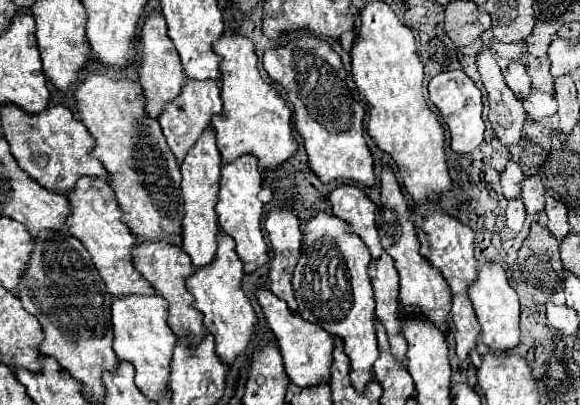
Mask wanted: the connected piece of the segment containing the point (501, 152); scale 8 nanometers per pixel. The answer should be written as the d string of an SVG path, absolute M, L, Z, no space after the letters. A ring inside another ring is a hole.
M493 137L491 145L493 145L491 165L493 165L493 167L499 171L499 169L503 169L503 165L509 161L509 151L507 151L507 147L503 147L503 145L501 145L501 141L499 141L497 137Z

